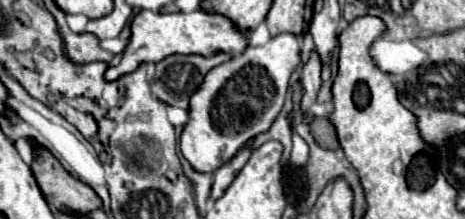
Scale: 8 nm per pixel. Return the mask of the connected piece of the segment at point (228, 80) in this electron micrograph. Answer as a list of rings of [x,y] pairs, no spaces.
[[[276,35],[262,47],[248,47],[242,55],[214,67],[190,99],[190,121],[182,131],[180,151],[196,171],[216,171],[224,159],[232,159],[244,139],[268,131],[284,105],[288,81],[300,65],[296,35]]]

